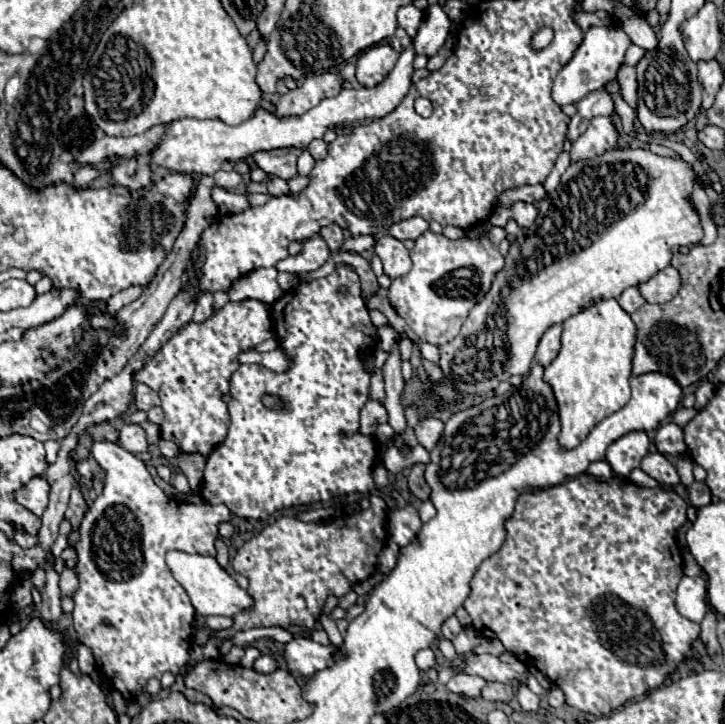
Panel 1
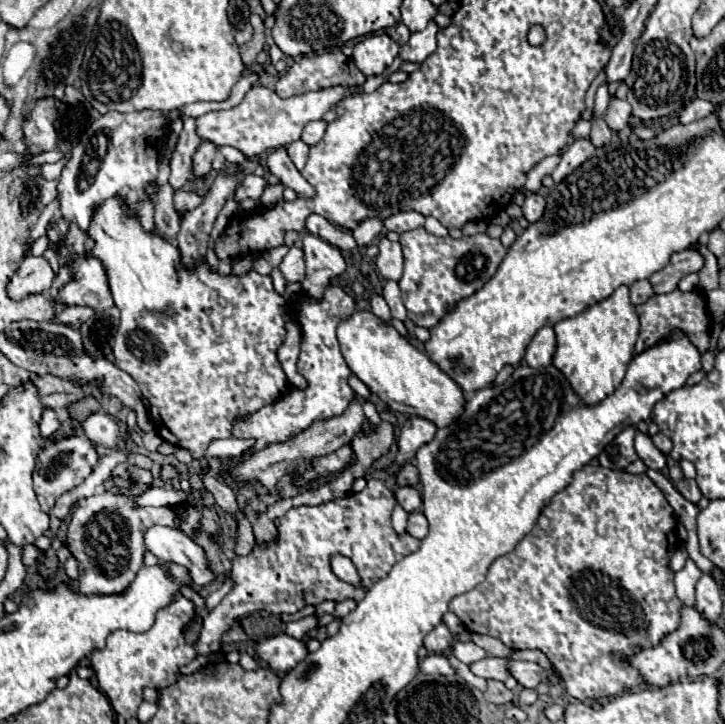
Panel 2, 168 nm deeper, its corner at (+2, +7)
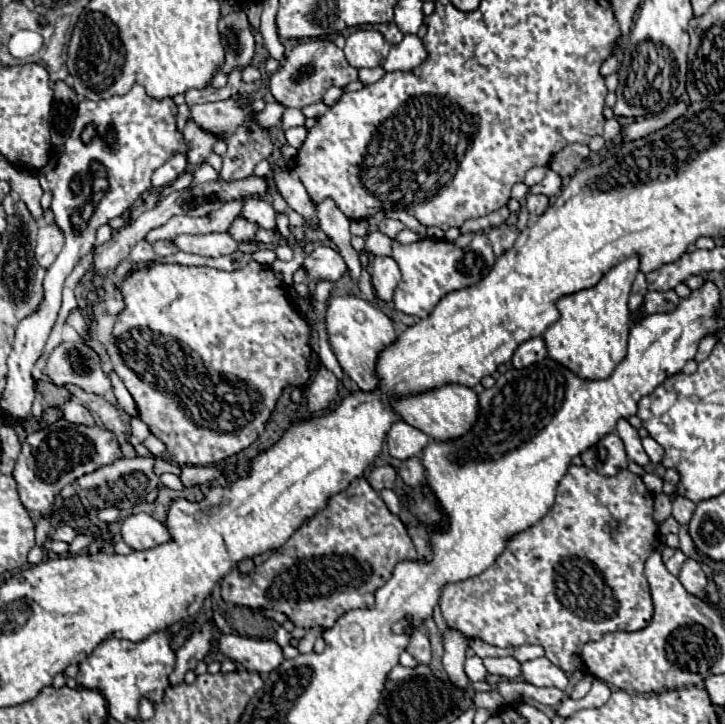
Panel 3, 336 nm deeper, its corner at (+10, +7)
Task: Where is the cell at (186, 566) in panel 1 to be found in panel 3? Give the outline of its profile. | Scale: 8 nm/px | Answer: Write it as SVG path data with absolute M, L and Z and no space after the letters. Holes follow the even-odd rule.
M132 514L122 524L122 540L132 550L150 550L162 542L170 542L170 532L150 514Z

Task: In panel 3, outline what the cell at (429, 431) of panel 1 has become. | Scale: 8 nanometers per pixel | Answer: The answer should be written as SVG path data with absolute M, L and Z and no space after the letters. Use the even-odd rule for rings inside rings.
M396 420L388 432L386 442L392 458L408 460L412 456L420 456L430 438L422 430L406 424L404 420Z

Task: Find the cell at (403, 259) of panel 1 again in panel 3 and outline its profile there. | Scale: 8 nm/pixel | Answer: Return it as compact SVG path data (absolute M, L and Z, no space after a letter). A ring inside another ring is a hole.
M374 256L370 264L370 276L380 300L390 302L392 294L400 282L400 270L392 256Z

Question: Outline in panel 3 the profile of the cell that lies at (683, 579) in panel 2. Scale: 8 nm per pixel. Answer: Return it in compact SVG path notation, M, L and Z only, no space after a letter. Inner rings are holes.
M676 550L676 554L666 562L668 572L670 572L670 574L674 574L674 576L678 576L678 574L680 574L680 570L682 570L682 562L686 562L686 556L682 554L682 550Z

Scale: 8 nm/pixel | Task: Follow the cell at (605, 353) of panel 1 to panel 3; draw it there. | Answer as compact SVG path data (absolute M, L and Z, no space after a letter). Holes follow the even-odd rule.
M628 258L614 266L594 288L564 296L558 300L560 320L550 324L544 332L546 348L552 360L560 362L584 380L604 380L626 356L626 342L630 334L628 294L638 272L638 258Z

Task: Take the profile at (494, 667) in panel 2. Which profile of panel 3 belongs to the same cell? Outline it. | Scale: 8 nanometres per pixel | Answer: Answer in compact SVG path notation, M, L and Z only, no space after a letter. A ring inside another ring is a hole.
M484 658L484 666L488 674L504 676L508 680L516 680L520 676L520 664L514 658Z

